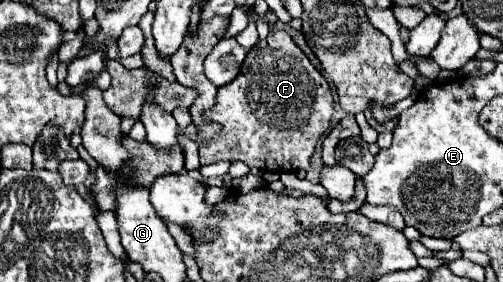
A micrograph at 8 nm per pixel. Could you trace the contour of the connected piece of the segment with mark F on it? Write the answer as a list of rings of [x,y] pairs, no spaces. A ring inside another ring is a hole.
[[[270,31],[266,41],[258,41],[248,51],[244,65],[234,81],[218,89],[214,107],[206,113],[212,121],[222,123],[222,135],[200,147],[200,165],[216,161],[242,161],[260,171],[308,171],[318,139],[328,133],[334,113],[332,89],[326,77],[310,63],[310,59],[294,45],[286,31]]]

